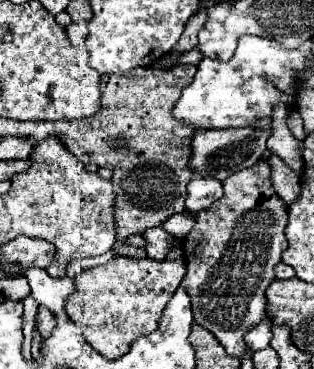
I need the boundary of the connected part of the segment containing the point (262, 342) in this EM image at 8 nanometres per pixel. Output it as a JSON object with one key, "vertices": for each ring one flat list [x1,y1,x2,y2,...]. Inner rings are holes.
{"vertices":[[261,322,257,324,253,330,249,330,245,334,245,342,251,346,251,350,259,350,259,348,267,348,269,346,269,340,271,340,271,326,267,322]]}

